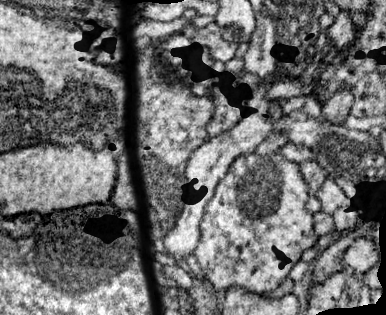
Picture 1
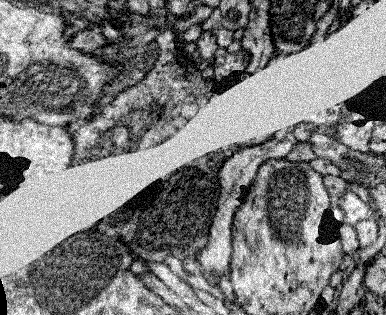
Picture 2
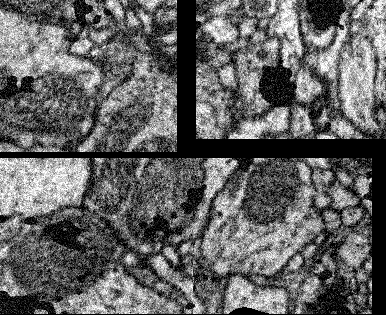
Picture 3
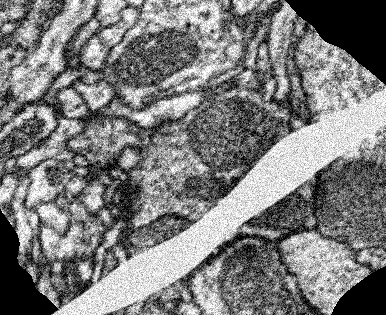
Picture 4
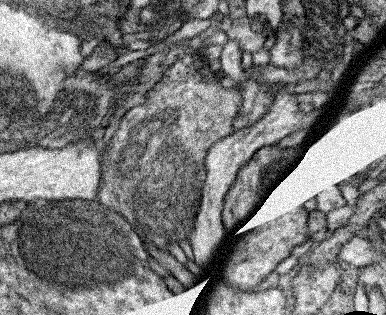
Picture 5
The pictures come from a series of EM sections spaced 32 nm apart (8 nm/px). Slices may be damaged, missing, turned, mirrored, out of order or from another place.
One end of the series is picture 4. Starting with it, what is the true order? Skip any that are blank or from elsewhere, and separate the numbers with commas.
4, 3, 2, 1, 5

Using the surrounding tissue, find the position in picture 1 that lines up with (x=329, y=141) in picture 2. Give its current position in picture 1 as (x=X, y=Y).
(x=307, y=118)

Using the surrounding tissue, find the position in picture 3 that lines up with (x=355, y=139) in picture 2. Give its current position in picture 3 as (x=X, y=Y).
(x=358, y=105)

